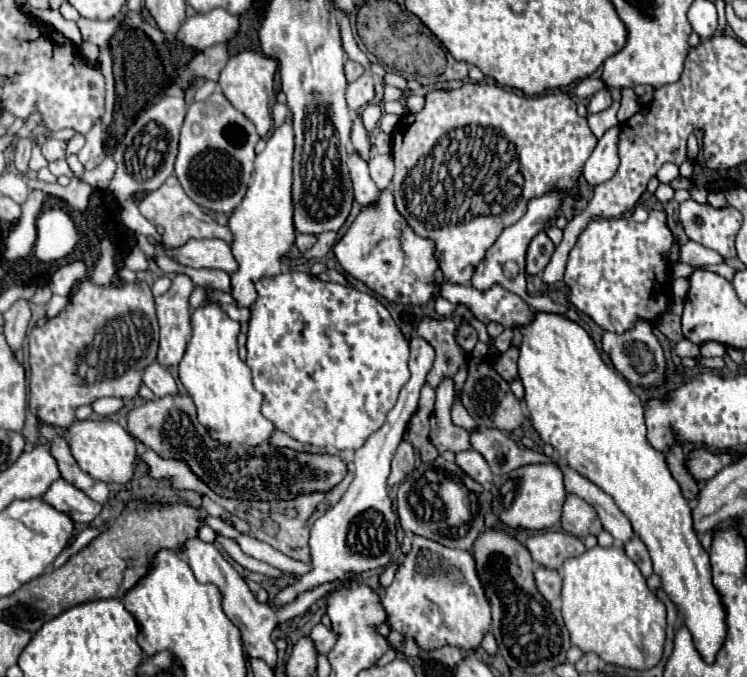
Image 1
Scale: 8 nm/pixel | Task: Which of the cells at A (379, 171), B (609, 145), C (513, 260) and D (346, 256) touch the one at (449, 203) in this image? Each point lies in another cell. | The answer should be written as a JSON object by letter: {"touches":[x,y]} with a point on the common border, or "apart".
{"A":{"touches":[393,169]},"B":{"touches":[588,157]},"C":{"touches":[512,224]},"D":{"touches":[416,233]}}

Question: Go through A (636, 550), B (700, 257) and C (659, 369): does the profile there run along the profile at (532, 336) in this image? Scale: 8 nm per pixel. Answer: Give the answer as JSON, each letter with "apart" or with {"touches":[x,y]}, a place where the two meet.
{"A":{"touches":[647,551]},"B":"apart","C":{"touches":[620,375]}}

